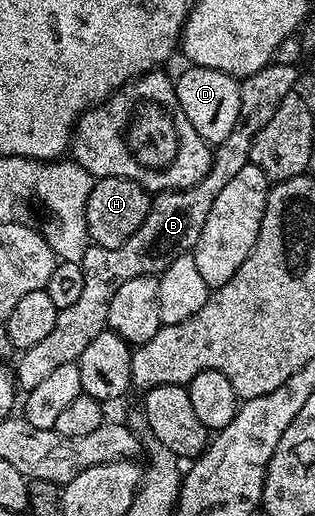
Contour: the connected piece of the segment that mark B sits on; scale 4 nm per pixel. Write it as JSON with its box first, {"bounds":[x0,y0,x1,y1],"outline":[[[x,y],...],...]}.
{"bounds":[16,61,298,392],"outline":[[[281,61],[271,62],[269,67],[260,69],[256,73],[245,76],[241,80],[240,89],[240,117],[236,117],[236,125],[232,125],[232,133],[224,137],[224,141],[217,144],[212,155],[210,171],[192,187],[182,187],[178,191],[160,191],[153,196],[148,217],[144,217],[144,225],[124,241],[116,249],[91,245],[86,248],[82,258],[82,272],[84,273],[84,289],[80,297],[68,309],[59,311],[56,317],[56,326],[52,333],[44,337],[32,349],[21,352],[16,367],[16,383],[23,392],[36,389],[44,377],[48,377],[60,365],[77,363],[78,358],[88,349],[88,344],[96,338],[96,333],[107,330],[106,318],[108,305],[112,297],[116,297],[116,289],[124,285],[132,277],[154,275],[160,273],[177,255],[193,252],[196,241],[200,237],[200,229],[204,229],[204,221],[208,221],[208,212],[216,202],[216,197],[240,169],[250,162],[252,141],[268,120],[272,113],[276,113],[276,105],[284,101],[284,97],[295,90],[298,83],[298,70],[295,64],[286,64]]]}

